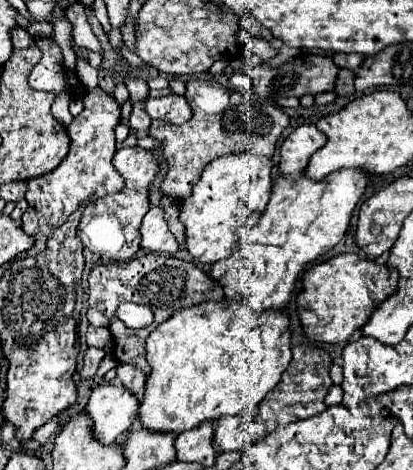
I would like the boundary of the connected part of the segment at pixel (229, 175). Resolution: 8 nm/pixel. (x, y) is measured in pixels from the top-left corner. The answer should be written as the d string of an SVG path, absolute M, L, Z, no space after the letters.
M229 154L213 160L193 186L193 194L183 202L181 222L185 224L185 248L203 264L215 264L231 256L235 232L247 224L255 226L269 202L273 178L273 162L253 154Z

